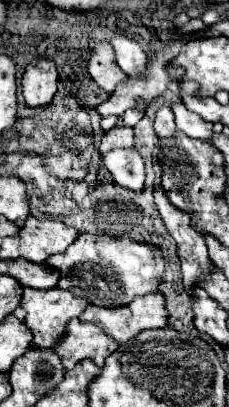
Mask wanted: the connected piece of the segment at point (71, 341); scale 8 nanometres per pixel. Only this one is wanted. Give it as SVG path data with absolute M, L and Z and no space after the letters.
M72 319L66 339L54 347L66 369L72 369L82 359L92 359L98 367L104 367L104 359L118 349L118 343L108 337L98 325Z

